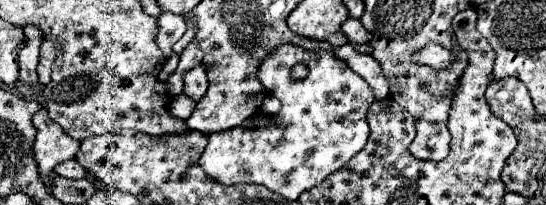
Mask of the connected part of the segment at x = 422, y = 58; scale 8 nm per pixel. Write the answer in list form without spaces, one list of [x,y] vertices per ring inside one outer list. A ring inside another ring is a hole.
[[[428,44],[422,52],[418,52],[416,60],[420,64],[428,64],[432,68],[446,68],[454,60],[454,56],[446,48],[442,48],[438,44]]]

